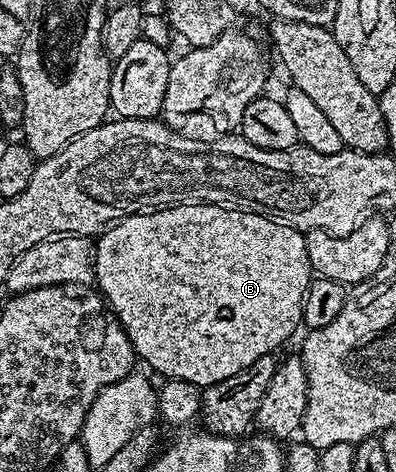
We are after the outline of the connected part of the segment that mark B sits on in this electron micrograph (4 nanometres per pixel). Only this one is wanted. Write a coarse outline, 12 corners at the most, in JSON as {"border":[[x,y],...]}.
{"border":[[223,205],[114,221],[91,273],[162,378],[302,324],[305,233]]}

